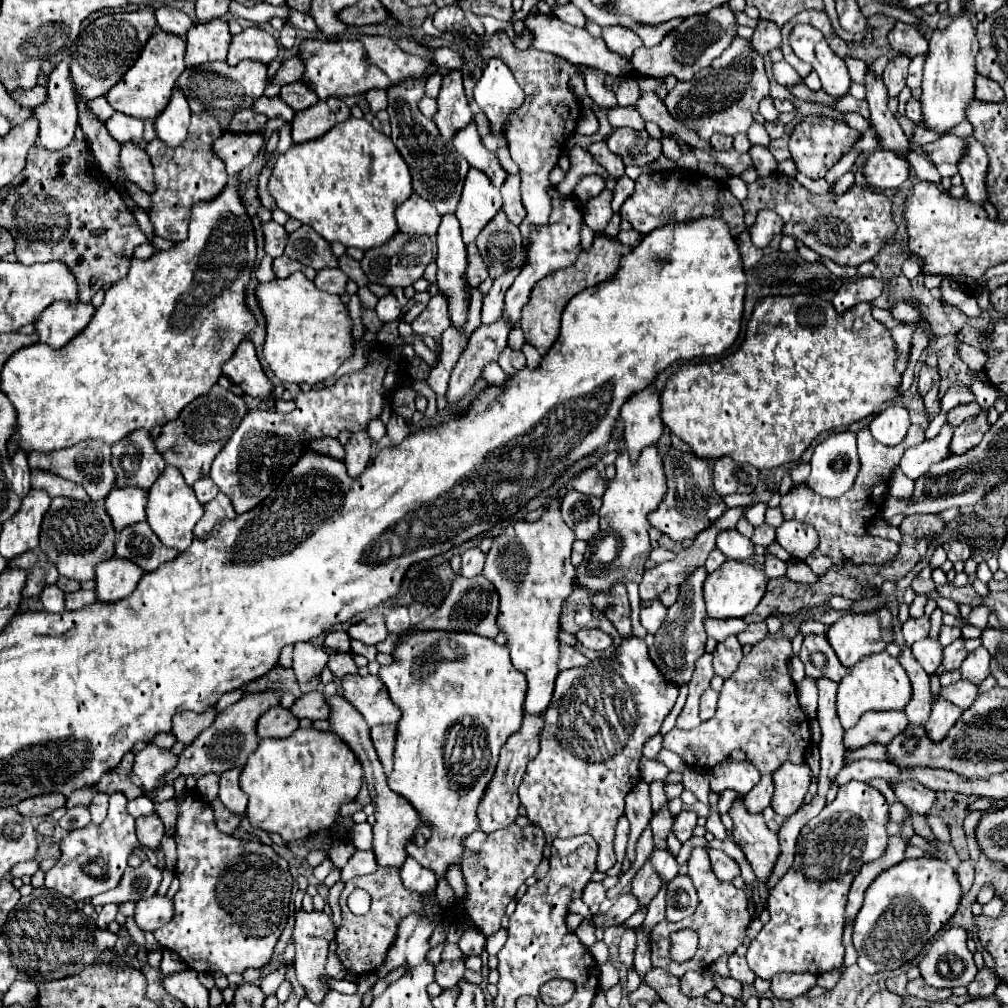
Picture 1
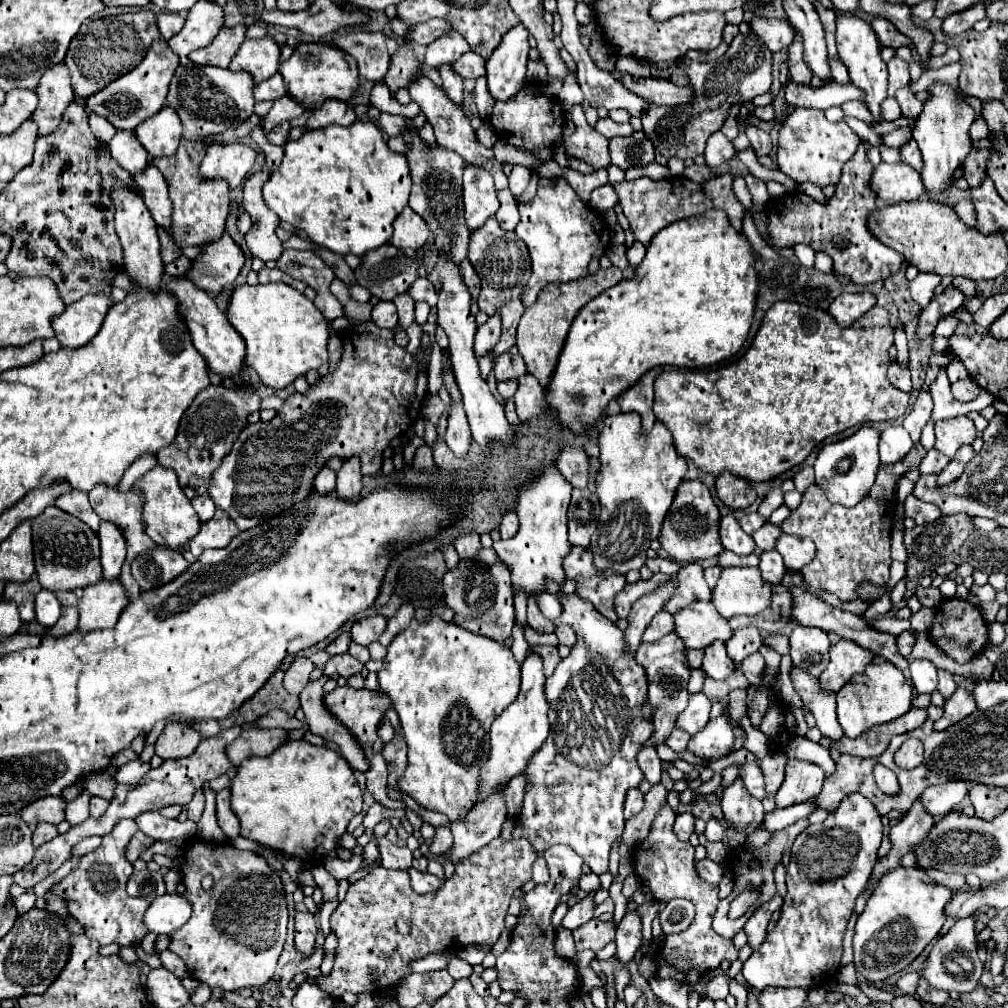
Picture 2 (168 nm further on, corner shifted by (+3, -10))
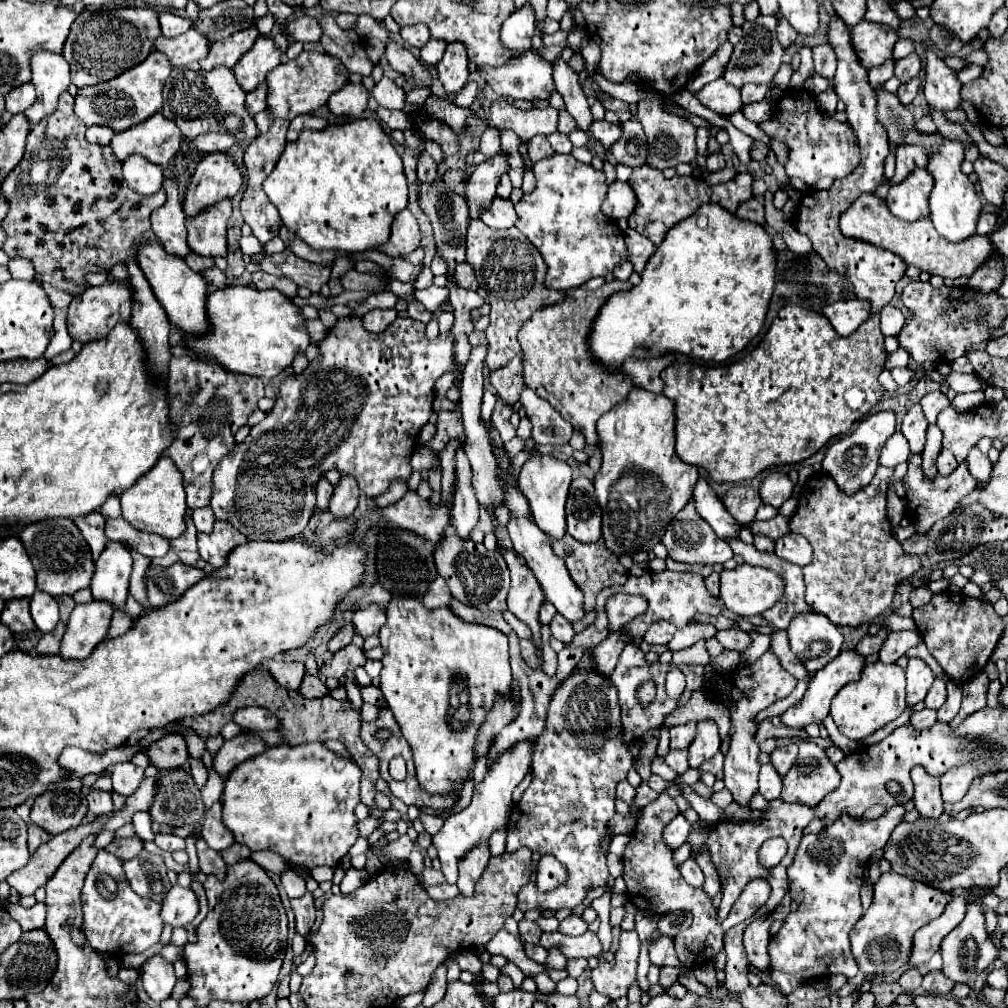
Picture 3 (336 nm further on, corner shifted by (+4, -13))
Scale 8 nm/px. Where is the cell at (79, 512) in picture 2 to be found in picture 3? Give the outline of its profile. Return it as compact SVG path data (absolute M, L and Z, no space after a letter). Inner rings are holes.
M92 511L88 515L80 515L76 519L72 519L76 523L76 527L82 531L84 539L88 541L94 559L100 555L102 547L108 543L106 535L104 535L104 517L98 511Z

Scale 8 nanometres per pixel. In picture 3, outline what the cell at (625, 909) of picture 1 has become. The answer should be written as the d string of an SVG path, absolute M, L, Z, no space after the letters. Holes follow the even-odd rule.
M560 931L556 933L542 933L540 937L540 945L544 949L550 947L558 947L566 959L580 959L580 957L592 957L592 955L600 955L602 953L602 943L598 939L598 935L594 931L586 931L578 937L568 937L562 935Z

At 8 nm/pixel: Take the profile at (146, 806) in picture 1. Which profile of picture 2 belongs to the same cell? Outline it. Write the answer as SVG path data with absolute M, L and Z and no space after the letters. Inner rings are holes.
M143 812L135 818L139 830L151 836L153 840L189 840L195 836L197 824L193 820L169 820L163 818L159 812Z

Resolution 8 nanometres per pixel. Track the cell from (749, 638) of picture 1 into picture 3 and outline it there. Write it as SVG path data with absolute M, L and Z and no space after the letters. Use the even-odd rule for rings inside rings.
M726 629L726 631L718 631L716 639L722 643L722 647L726 651L736 651L740 655L744 655L744 651L752 645L752 637L742 631L742 629Z

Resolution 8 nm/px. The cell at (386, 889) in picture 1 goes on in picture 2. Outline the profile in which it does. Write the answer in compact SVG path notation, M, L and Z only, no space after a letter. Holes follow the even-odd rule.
M497 838L475 856L469 856L465 862L457 864L453 878L445 880L445 884L433 894L417 894L411 888L411 878L407 872L387 870L383 866L375 868L369 876L349 886L345 900L331 914L331 932L337 936L337 956L333 970L329 976L319 978L317 986L335 998L341 998L345 992L373 992L373 986L379 992L385 992L395 988L401 978L411 974L411 962L421 960L431 952L443 952L467 944L493 946L505 930L505 916L513 892L531 880L531 866L535 858L535 848L527 840Z

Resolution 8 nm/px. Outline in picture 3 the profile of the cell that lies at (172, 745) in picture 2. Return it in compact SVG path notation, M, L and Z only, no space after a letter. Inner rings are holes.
M166 735L158 741L154 741L148 749L146 755L150 759L150 765L154 765L156 769L164 771L164 769L172 769L172 767L182 767L188 763L190 755L188 755L188 747L186 747L186 739L180 735Z

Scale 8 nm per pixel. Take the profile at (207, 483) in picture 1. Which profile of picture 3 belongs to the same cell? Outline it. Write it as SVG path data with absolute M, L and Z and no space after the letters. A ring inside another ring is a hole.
M212 507L194 509L194 511L192 511L192 521L194 521L194 525L196 525L198 531L210 533L210 531L212 531L212 525L214 525L214 521L216 521Z

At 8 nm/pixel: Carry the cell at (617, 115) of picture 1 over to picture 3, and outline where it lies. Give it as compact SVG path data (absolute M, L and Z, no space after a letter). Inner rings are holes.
M594 121L590 125L590 133L594 139L598 139L606 149L610 149L622 135L622 125L620 123L608 123L608 121Z

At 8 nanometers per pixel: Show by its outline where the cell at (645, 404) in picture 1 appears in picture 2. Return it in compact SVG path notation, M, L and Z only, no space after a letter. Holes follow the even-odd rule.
M651 368L651 372L643 374L637 384L633 384L627 392L623 392L623 396L619 396L619 404L623 412L639 412L643 418L643 432L649 432L653 422L655 422L655 414L653 414L653 382L657 378L657 374L661 372L661 368Z

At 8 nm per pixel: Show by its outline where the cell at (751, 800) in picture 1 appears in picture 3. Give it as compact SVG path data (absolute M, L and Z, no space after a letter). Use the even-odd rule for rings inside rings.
M790 743L784 749L774 749L770 755L770 763L774 763L774 769L778 771L778 775L784 777L794 765L796 755L798 755L798 743Z

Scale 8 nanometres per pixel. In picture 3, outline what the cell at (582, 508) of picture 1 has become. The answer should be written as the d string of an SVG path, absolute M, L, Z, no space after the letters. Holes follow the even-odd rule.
M578 477L570 485L566 501L568 533L580 543L594 543L600 539L602 513L594 499L594 485L586 477Z

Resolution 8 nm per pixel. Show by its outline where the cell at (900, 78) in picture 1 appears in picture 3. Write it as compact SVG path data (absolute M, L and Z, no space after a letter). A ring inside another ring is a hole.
M910 53L908 57L894 61L894 77L900 79L900 83L906 83L912 77L916 77L920 69L922 69L922 59L916 53Z

